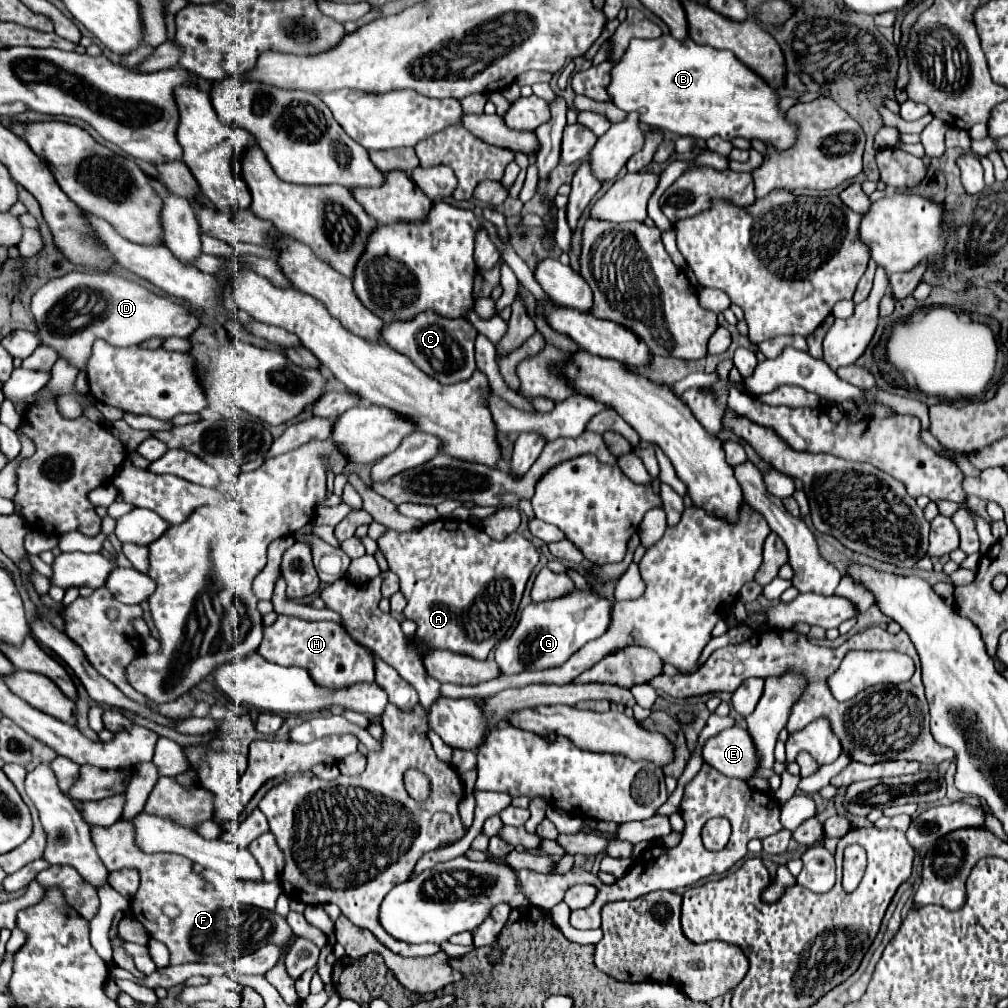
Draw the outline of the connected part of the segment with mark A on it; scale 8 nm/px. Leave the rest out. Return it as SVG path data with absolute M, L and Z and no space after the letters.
M458 519L432 521L406 533L388 529L388 533L380 537L378 545L384 557L388 557L390 571L400 577L400 591L408 601L404 615L406 619L418 623L416 635L422 639L422 643L430 649L450 649L474 659L486 659L492 647L508 635L510 627L514 625L526 581L538 563L536 547L520 533L512 533L504 541L496 541L480 527Z

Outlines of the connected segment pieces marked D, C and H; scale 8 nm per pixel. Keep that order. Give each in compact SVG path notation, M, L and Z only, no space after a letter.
M72 271L50 279L32 297L32 315L40 341L52 345L60 357L68 359L80 371L84 371L96 339L104 339L116 347L130 347L150 337L190 337L200 327L198 317L188 307L156 295L116 271Z
M424 311L408 321L394 319L386 323L384 329L380 331L380 339L386 345L392 345L392 349L396 349L398 353L412 357L418 369L424 369L424 373L428 373L430 377L436 377L442 385L460 383L472 377L472 373L476 371L476 363L474 363L476 335L478 331L466 319L462 317L446 319L434 311Z
M280 615L270 627L264 627L264 639L258 653L276 665L296 665L310 673L316 685L338 691L356 683L374 681L374 659L368 649L358 645L338 623L304 621Z

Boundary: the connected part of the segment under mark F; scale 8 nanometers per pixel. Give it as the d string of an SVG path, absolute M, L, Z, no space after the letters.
M118 821L112 825L112 829L92 829L92 841L96 845L98 857L108 869L124 869L132 867L140 871L140 889L132 899L130 913L136 921L142 923L142 927L148 931L148 935L160 943L164 943L170 951L170 965L180 965L180 963L230 963L230 959L236 959L240 955L240 947L260 947L268 943L284 945L288 937L292 935L290 925L286 923L284 917L276 915L274 911L268 913L266 909L256 909L250 905L234 905L234 907L222 907L220 901L214 895L214 887L204 881L194 869L192 861L186 857L174 855L174 853L140 853L136 849L134 837L132 837L132 823L130 821Z

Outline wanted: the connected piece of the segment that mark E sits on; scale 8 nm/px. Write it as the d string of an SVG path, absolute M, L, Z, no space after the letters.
M732 727L732 729L724 729L722 733L718 733L716 737L708 739L704 745L704 761L712 763L714 769L718 769L722 775L726 777L736 777L742 781L748 781L756 775L756 771L760 769L760 755L754 747L754 741L750 737L750 733L742 727Z

